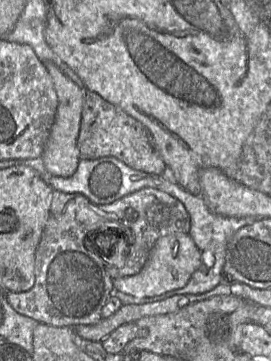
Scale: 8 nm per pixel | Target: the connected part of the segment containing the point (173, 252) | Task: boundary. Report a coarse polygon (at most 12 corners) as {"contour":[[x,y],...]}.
{"contour":[[189,233],[154,244],[142,270],[113,279],[137,298],[184,287],[200,267]]}

